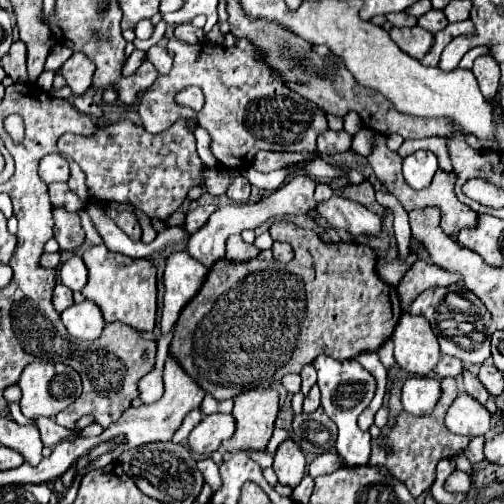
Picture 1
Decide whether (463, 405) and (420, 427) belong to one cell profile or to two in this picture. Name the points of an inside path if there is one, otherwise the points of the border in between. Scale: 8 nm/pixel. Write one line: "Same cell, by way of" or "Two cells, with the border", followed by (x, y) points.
Two cells, with the border (461, 390), (458, 397), (448, 408), (444, 424), (452, 434), (471, 437)

